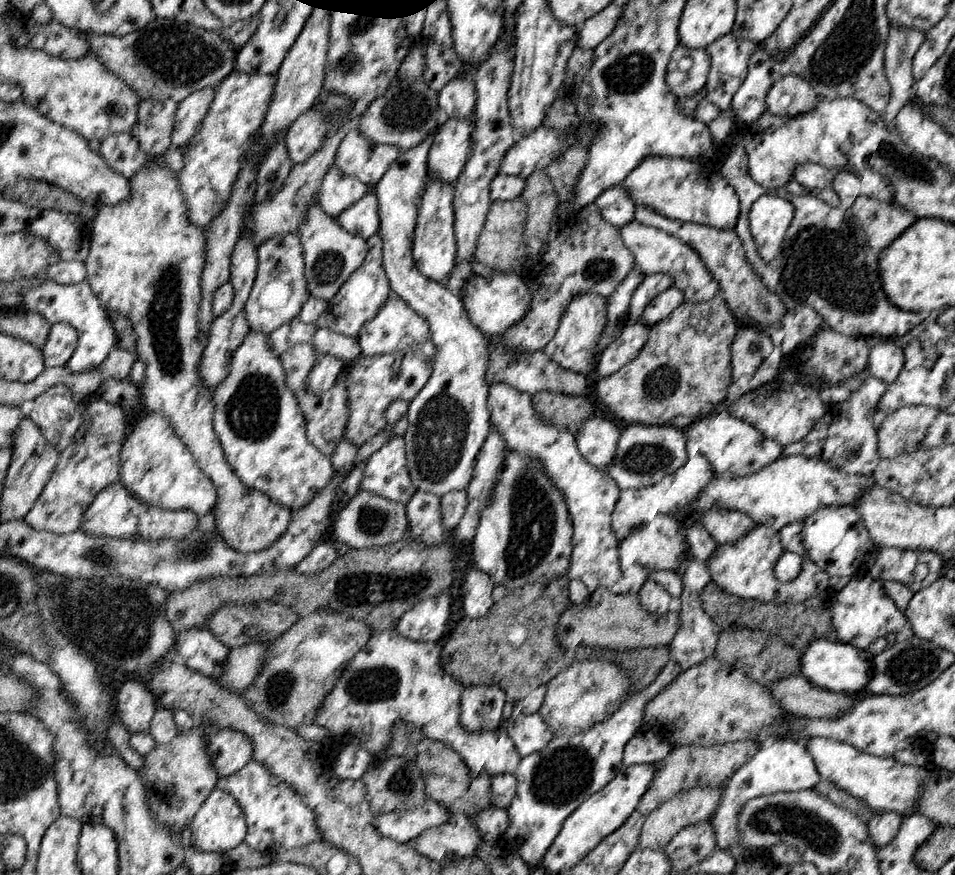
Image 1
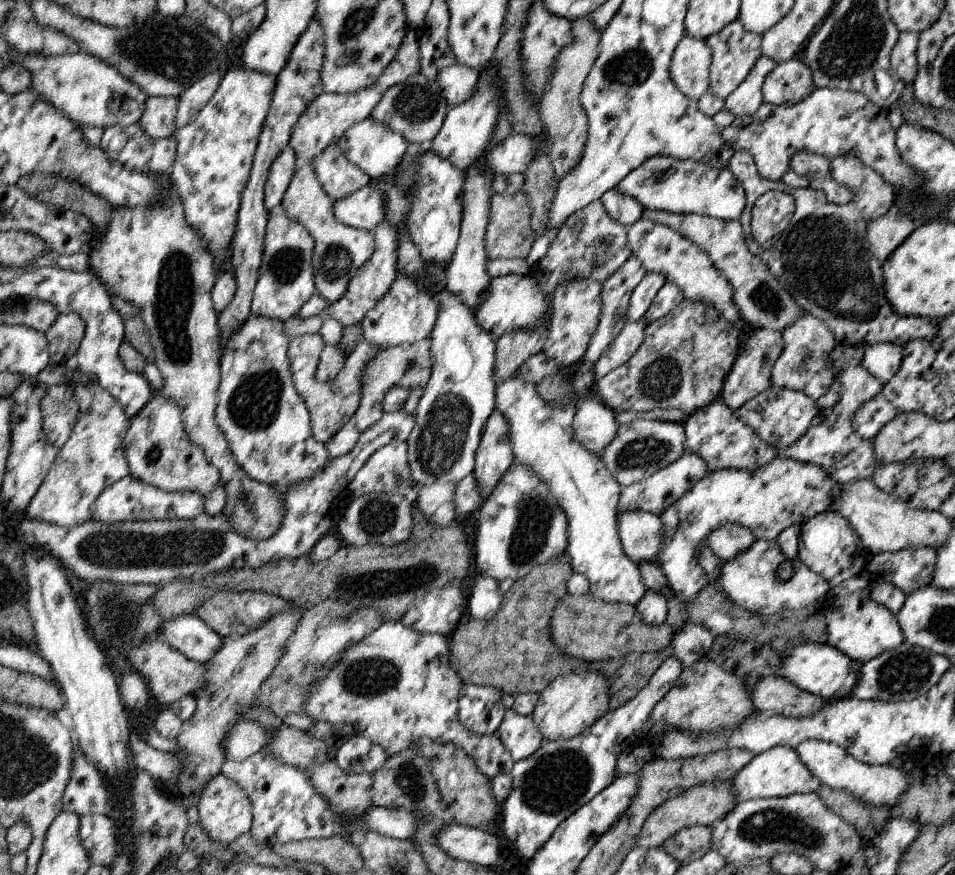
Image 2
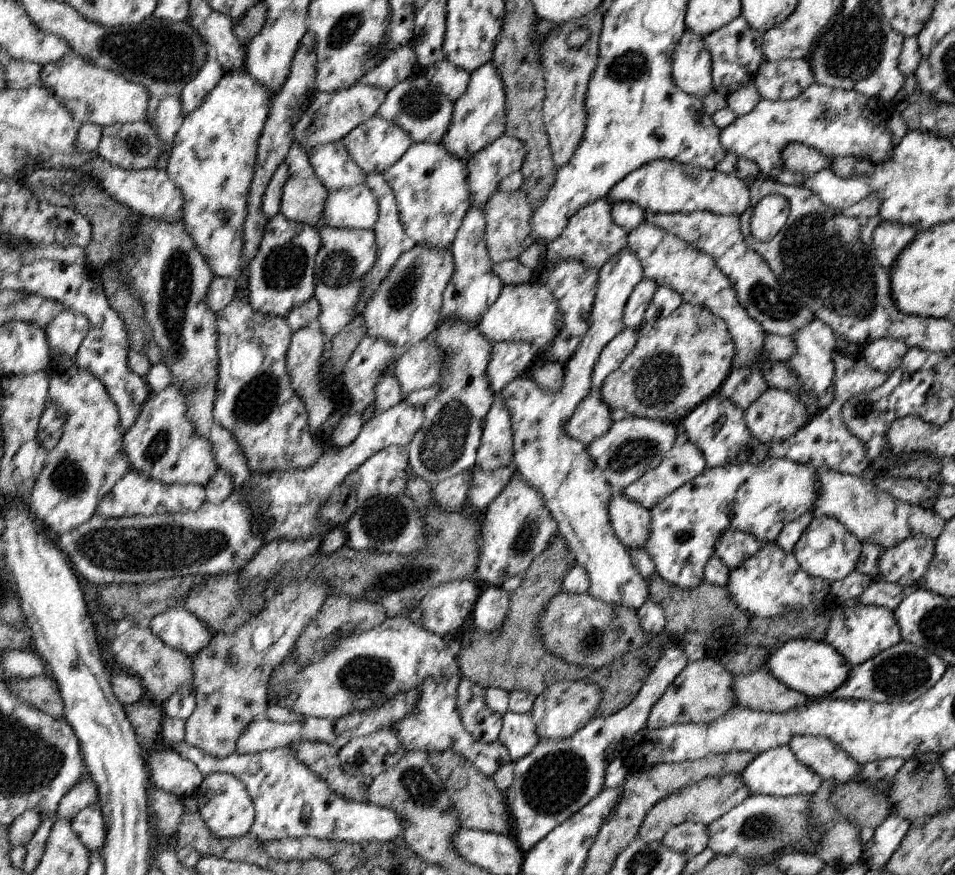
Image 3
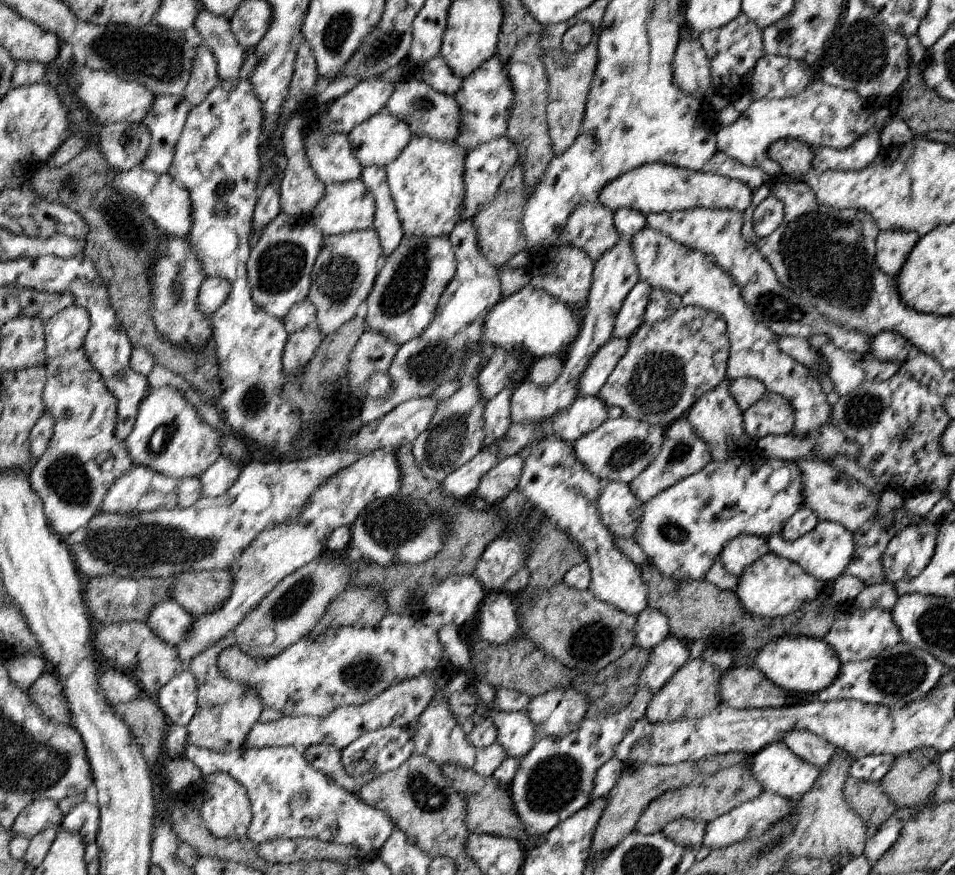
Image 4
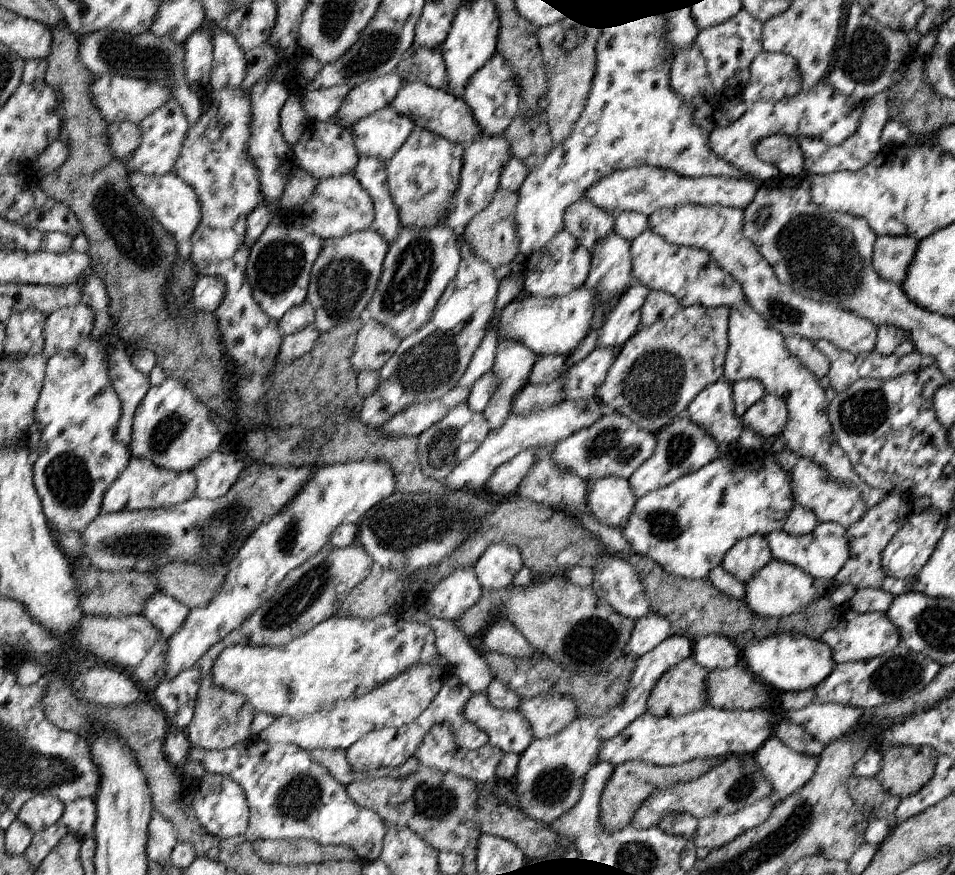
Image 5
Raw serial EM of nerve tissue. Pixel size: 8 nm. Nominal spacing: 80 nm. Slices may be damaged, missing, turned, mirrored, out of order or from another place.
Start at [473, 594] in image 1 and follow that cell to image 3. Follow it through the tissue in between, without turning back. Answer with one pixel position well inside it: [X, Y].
[491, 611]

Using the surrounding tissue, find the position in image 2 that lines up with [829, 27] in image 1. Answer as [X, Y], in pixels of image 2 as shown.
[833, 21]

